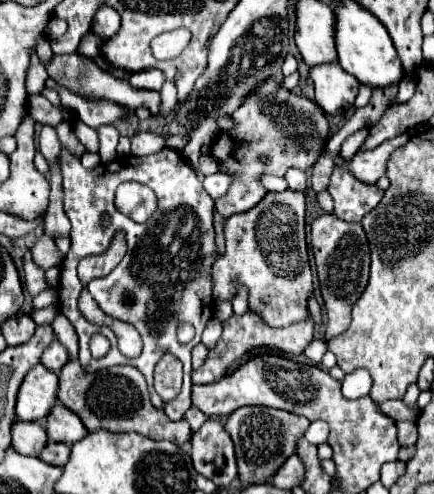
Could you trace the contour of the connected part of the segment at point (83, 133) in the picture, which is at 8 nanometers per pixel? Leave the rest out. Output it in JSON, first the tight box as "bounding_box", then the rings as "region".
{"bounding_box":[72,116,100,152],"region":[[[74,116],[74,124],[72,124],[72,130],[76,134],[76,138],[80,140],[80,144],[84,144],[84,148],[92,150],[92,152],[98,152],[100,148],[100,142],[98,142],[98,132],[90,126],[86,126],[82,120],[78,120]]]}

